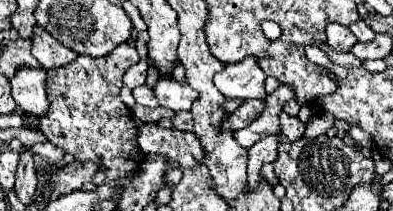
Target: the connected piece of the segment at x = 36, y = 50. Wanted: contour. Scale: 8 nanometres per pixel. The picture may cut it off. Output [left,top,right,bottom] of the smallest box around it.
[31,28,77,70]

